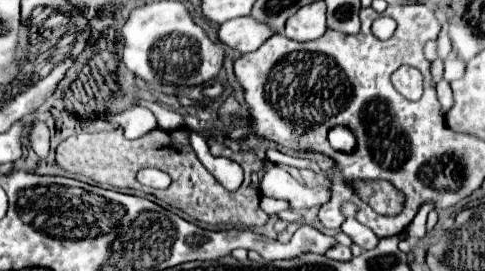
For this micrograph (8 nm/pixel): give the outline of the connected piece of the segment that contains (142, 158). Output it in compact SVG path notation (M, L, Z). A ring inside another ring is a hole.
M153 129L145 135L145 139L129 141L123 137L123 131L103 131L103 133L83 133L65 139L57 147L55 161L61 169L75 175L85 175L101 185L113 185L117 189L137 189L145 193L153 193L157 199L165 201L171 207L177 207L185 211L189 217L211 223L211 225L233 225L233 227L259 227L267 221L267 213L259 207L259 191L251 187L251 173L263 167L263 161L259 161L253 153L233 153L223 143L217 143L213 137L209 137L209 149L217 157L229 157L237 161L245 169L245 181L237 191L227 191L221 183L215 181L215 177L203 167L203 163L193 153L185 131L161 131ZM143 167L155 167L165 171L173 181L169 189L165 191L147 191L141 183L135 181L135 173Z

